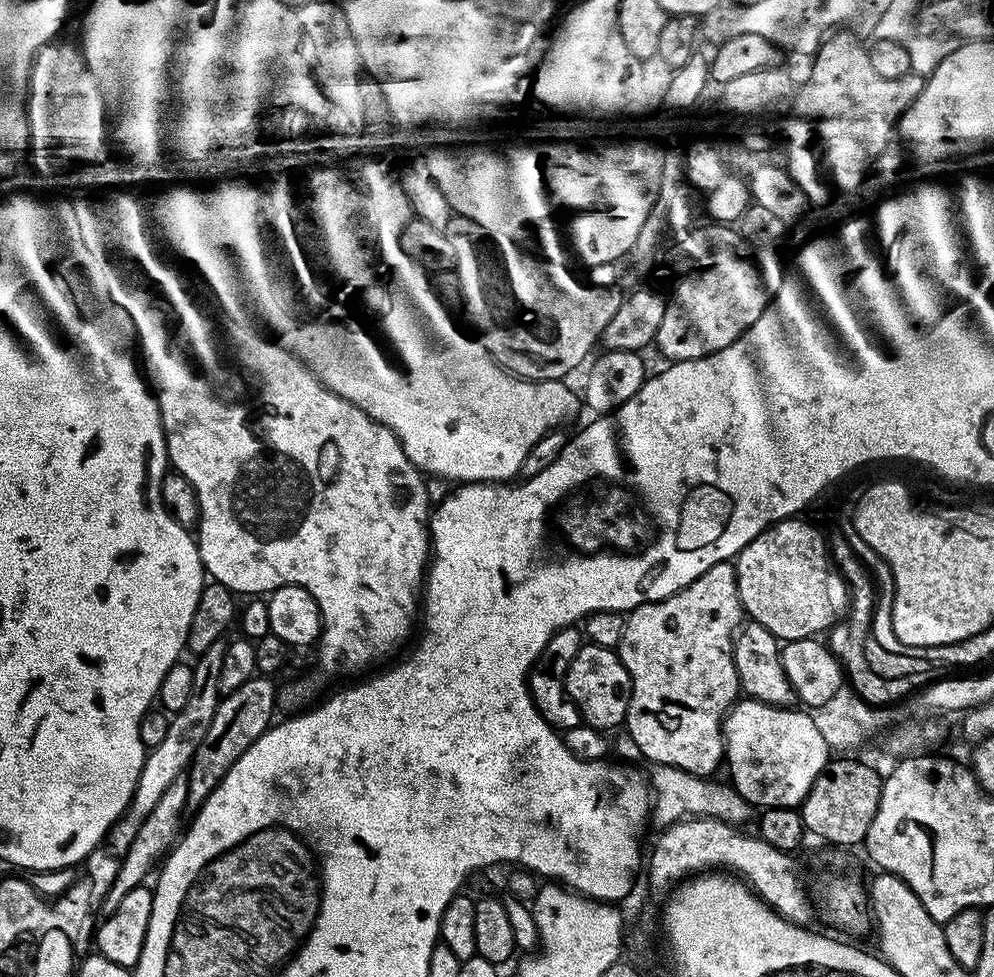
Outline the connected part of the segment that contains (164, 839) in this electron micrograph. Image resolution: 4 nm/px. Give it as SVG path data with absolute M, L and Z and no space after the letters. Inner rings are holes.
M180 775L170 783L158 804L154 806L149 816L142 822L141 829L134 837L134 842L126 851L126 856L121 862L121 869L118 870L117 878L114 884L109 888L109 892L101 901L101 911L108 915L117 909L118 903L122 898L134 888L139 888L145 883L148 875L153 875L154 869L161 863L162 857L173 847L177 838L181 835L182 824L180 828L180 815L186 812L188 808L188 778L187 775ZM156 864L156 865L155 865ZM152 867L153 872L152 872ZM152 872L152 873L151 873Z

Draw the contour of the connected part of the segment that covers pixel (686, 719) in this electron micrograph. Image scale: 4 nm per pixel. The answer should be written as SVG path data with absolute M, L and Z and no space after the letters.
M728 562L710 566L710 570L706 570L706 574L694 578L694 582L690 582L690 586L679 588L674 595L667 596L664 600L655 600L649 604L643 604L627 613L624 629L622 630L622 638L618 645L620 661L624 663L632 679L632 697L630 698L630 706L628 707L626 732L627 735L634 738L641 757L645 761L647 759L653 760L651 762L653 765L663 766L665 768L681 768L690 774L705 778L711 777L711 772L719 764L721 767L722 761L725 759L722 721L728 715L728 709L737 703L738 697L741 695L740 683L738 682L738 670L734 666L734 658L732 657L732 641L741 623L742 609L740 606L738 586L736 585L736 569Z

